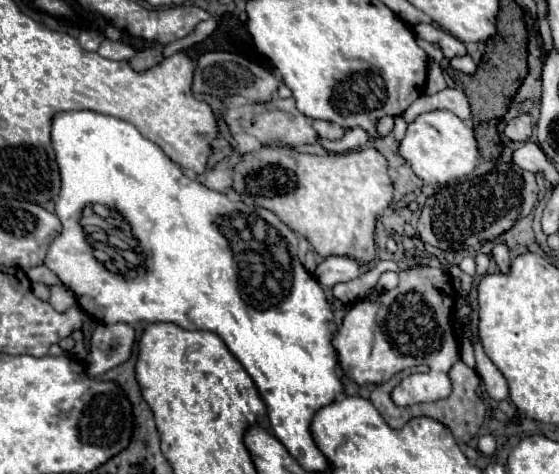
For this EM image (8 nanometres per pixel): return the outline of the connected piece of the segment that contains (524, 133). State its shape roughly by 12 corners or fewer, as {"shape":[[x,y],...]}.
{"shape":[[518,115],[504,133],[512,141],[528,141],[532,115]]}

